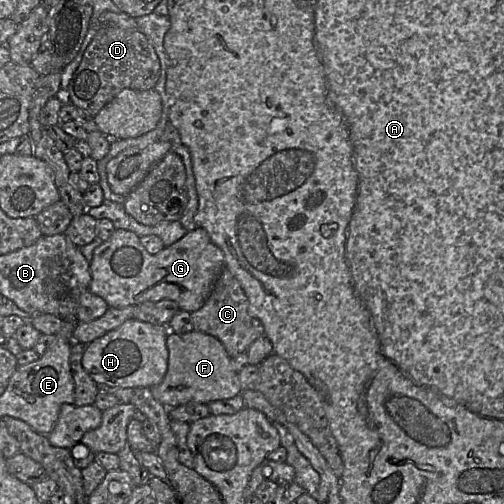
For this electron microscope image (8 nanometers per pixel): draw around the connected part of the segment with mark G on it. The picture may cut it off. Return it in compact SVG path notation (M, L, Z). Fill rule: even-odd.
M202 227L188 231L180 240L164 247L157 254L150 254L141 244L140 237L136 233L125 229L115 229L110 238L94 250L90 262L89 291L104 299L109 307L123 308L144 302L170 299L175 301L180 309L192 313L204 305L224 268L224 252L212 242L208 232Z

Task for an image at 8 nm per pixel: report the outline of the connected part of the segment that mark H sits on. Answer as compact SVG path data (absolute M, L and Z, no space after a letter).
M129 319L86 345L82 365L97 385L137 388L159 385L168 369L167 325Z

